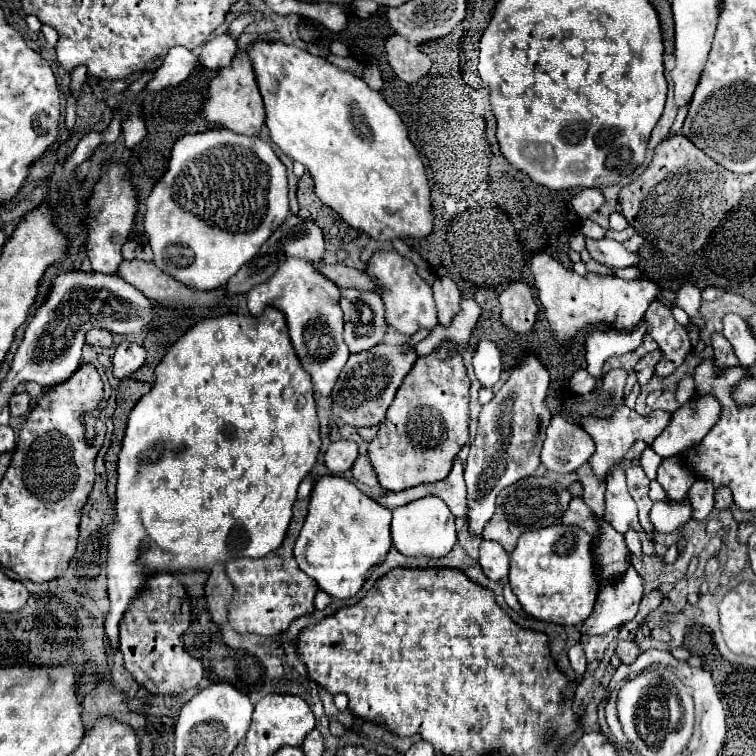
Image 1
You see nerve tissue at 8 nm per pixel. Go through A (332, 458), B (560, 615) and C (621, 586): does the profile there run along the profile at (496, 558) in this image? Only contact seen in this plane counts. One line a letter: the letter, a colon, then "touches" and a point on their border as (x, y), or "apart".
A: apart
B: touches (508, 566)
C: apart

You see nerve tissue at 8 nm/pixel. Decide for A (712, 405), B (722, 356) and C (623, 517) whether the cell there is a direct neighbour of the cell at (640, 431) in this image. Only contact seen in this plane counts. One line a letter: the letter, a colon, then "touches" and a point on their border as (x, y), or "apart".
A: touches (662, 430)
B: apart
C: touches (611, 467)

